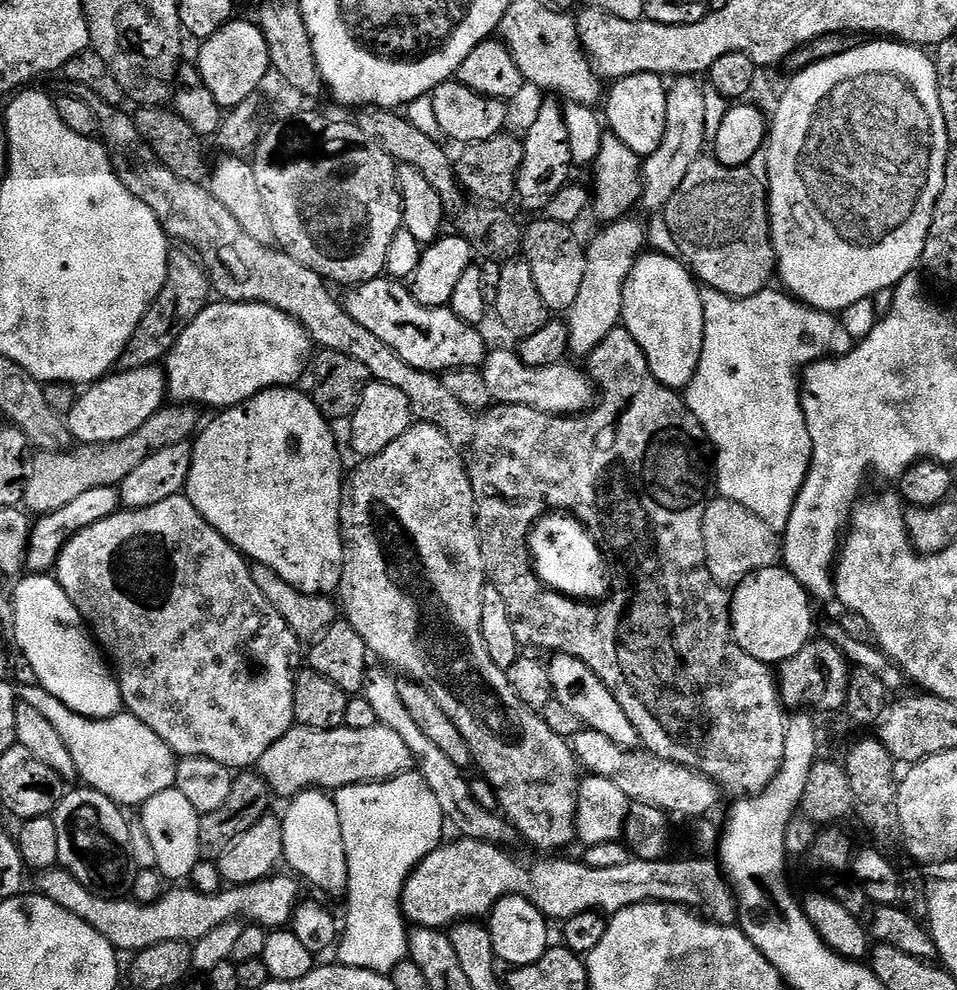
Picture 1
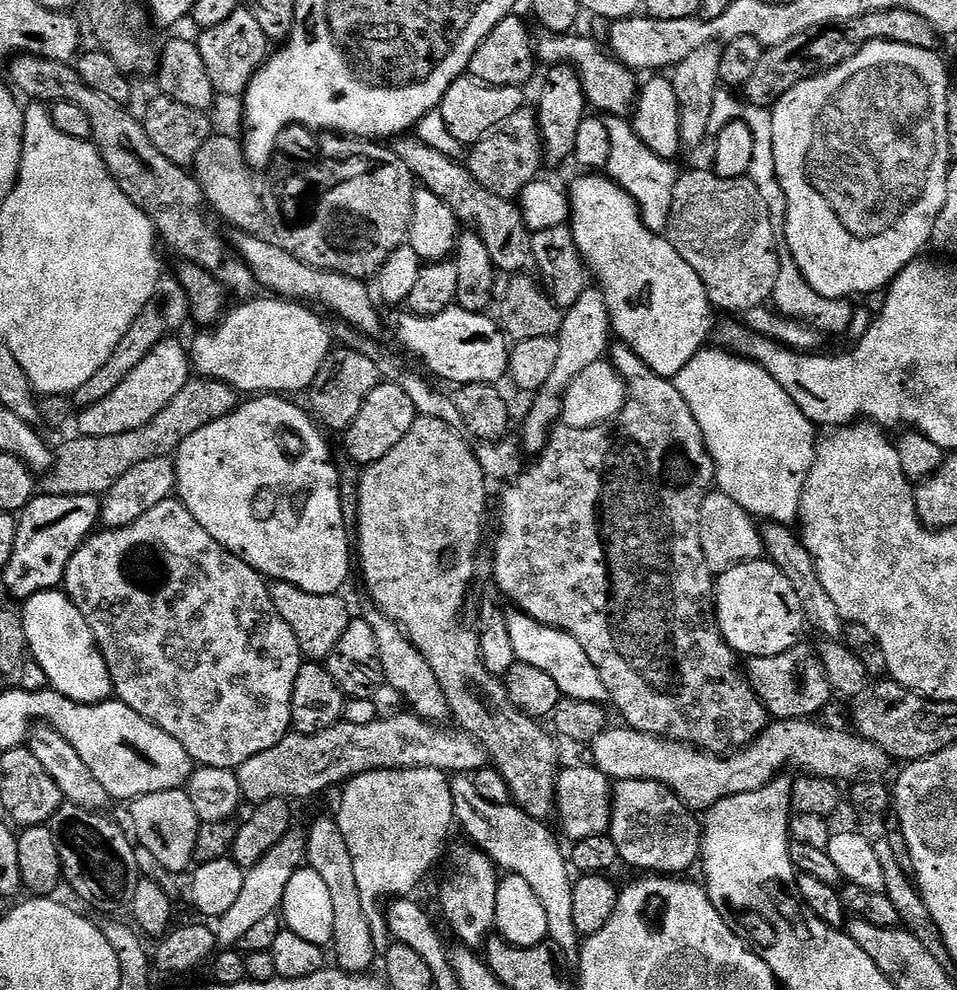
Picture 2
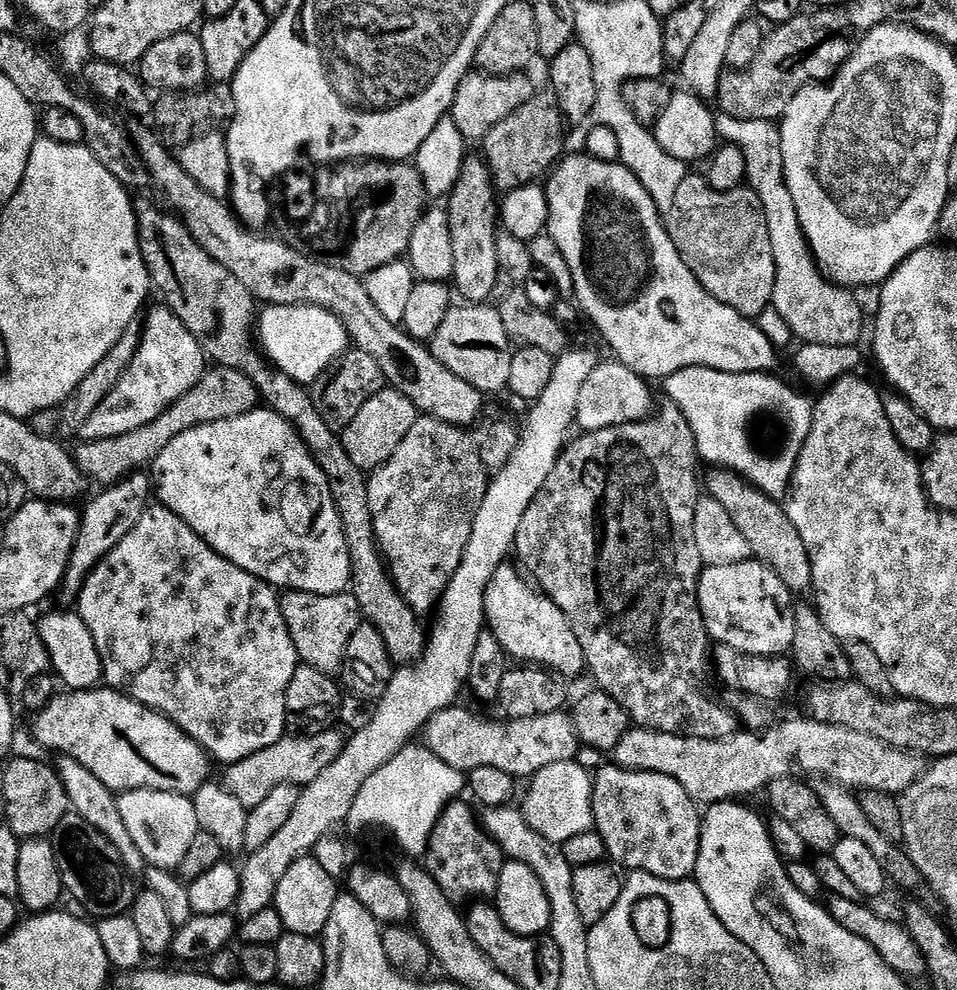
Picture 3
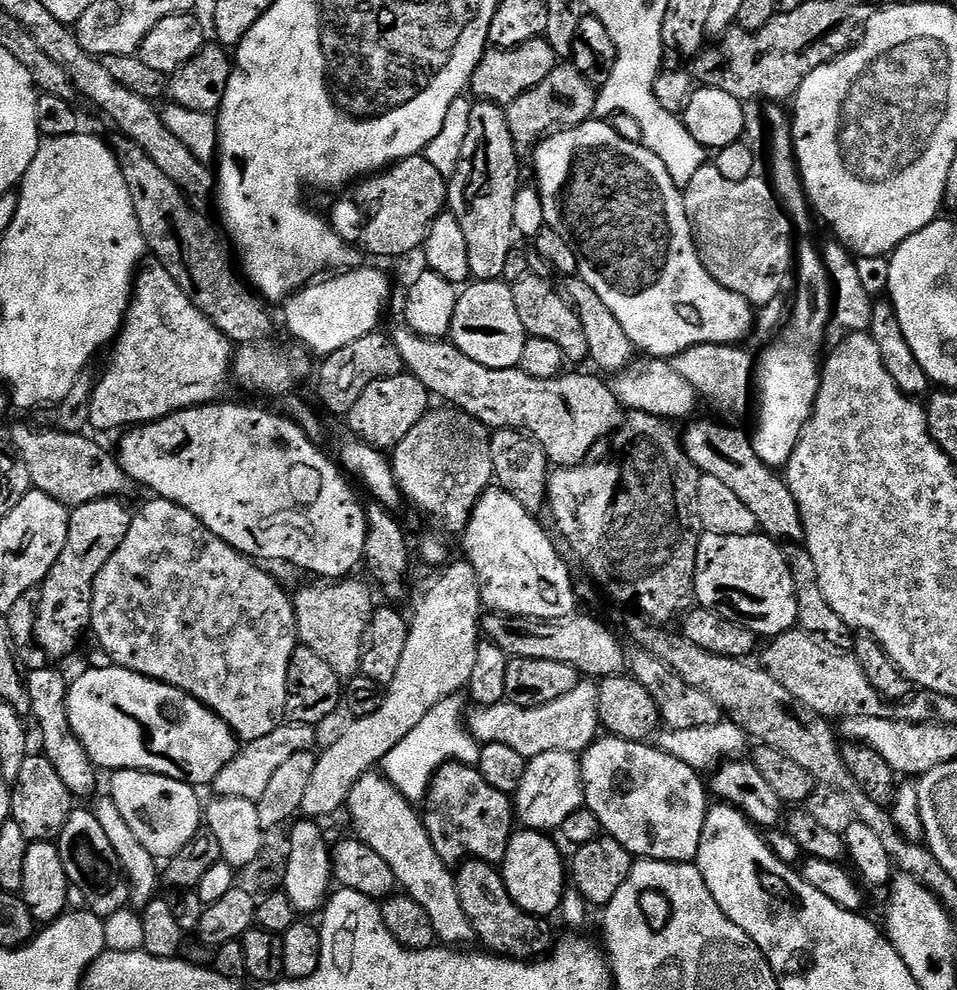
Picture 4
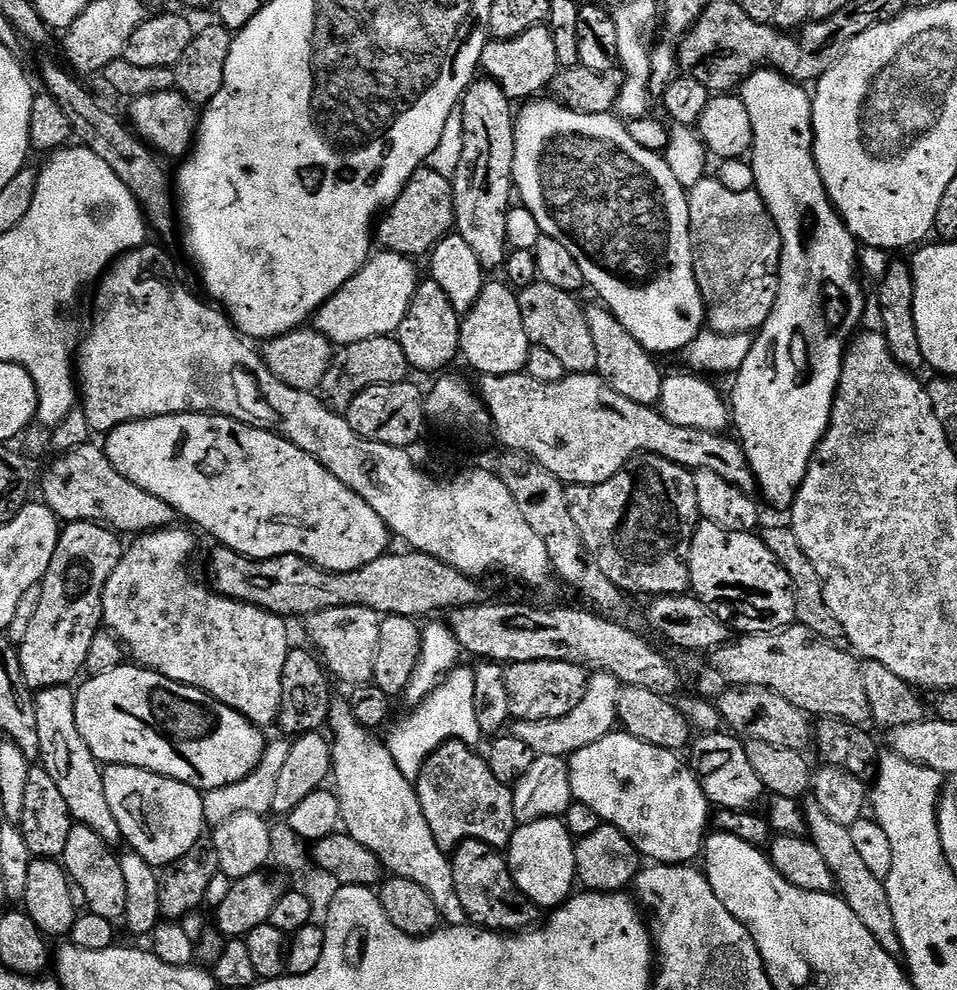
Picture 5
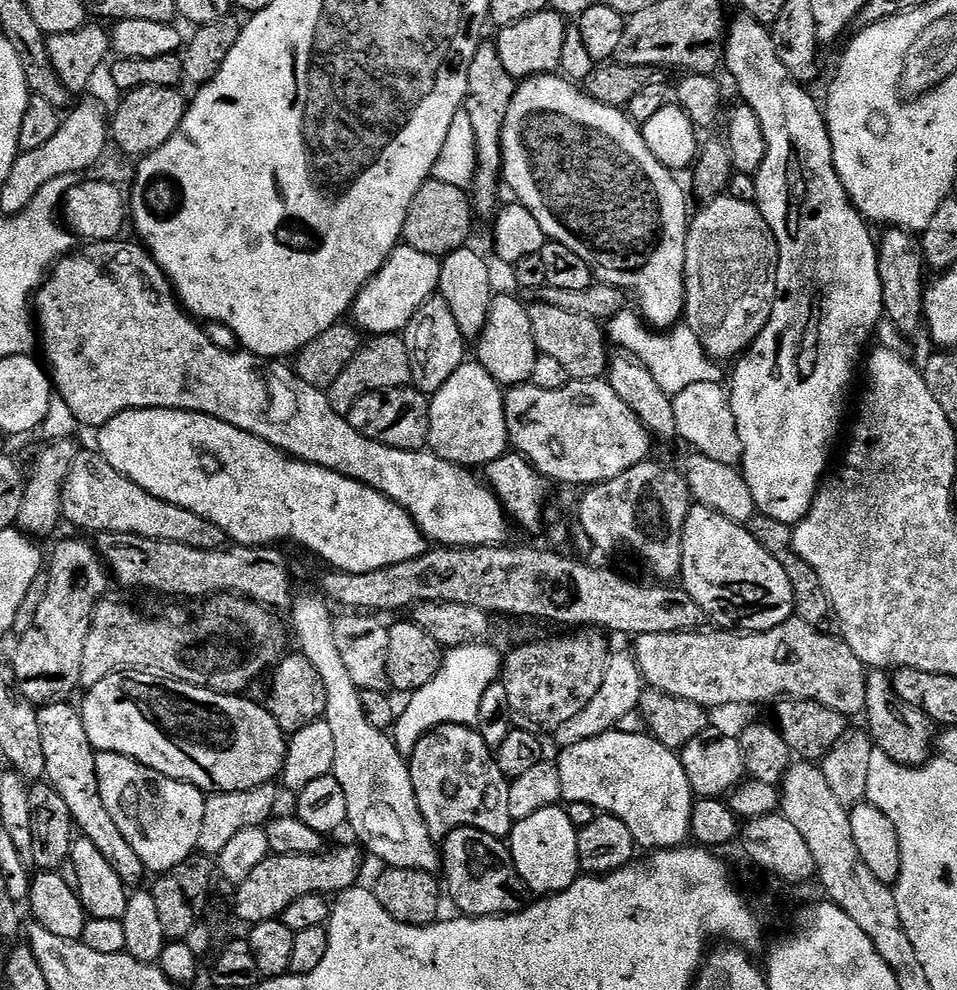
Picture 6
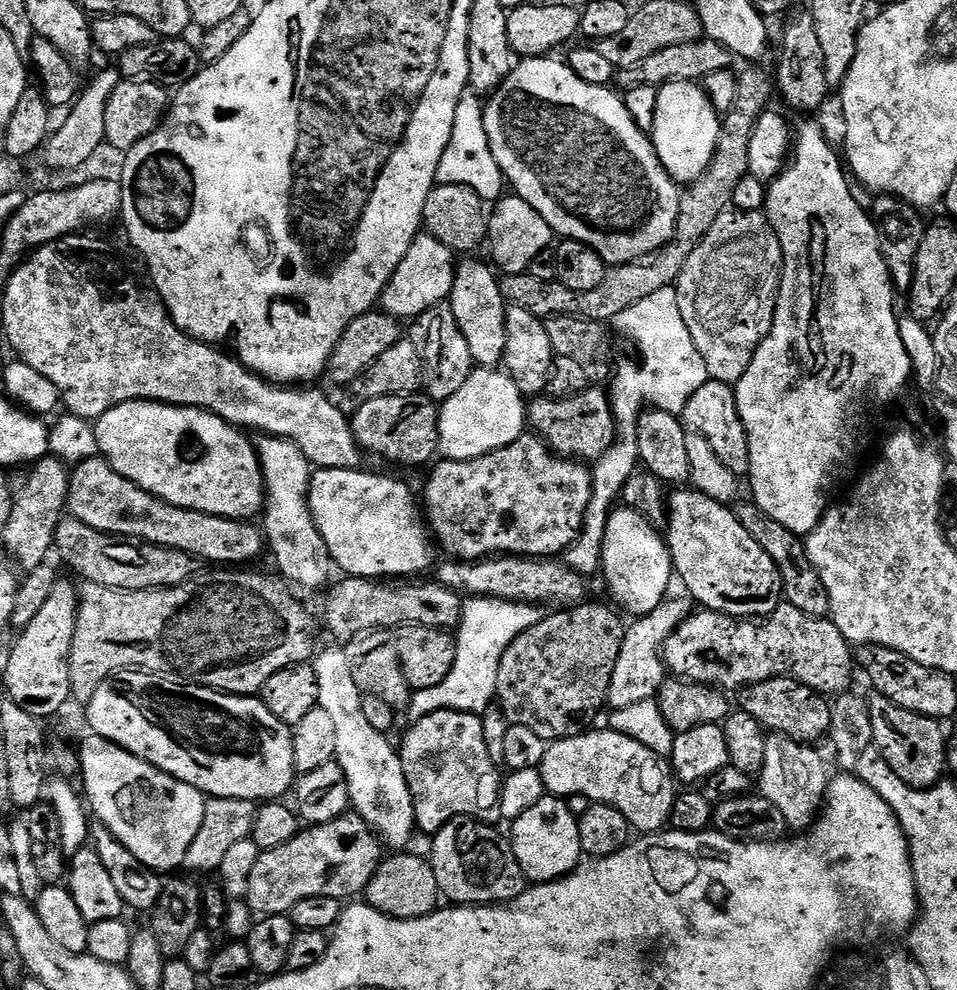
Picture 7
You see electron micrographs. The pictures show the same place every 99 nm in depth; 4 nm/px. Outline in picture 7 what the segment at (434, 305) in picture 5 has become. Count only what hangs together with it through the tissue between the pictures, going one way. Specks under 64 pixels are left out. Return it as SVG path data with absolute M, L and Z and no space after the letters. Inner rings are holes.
M451 303L436 304L422 315L415 317L412 326L410 339L418 350L418 358L424 371L423 391L431 400L443 402L462 386L474 369L470 346L466 346L466 338L462 335L458 321L454 319Z

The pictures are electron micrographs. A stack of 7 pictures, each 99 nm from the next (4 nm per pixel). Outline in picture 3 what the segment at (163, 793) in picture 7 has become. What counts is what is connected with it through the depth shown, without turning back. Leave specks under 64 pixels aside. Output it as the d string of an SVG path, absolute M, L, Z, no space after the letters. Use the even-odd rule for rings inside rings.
M135 788L133 792L125 792L117 802L118 812L126 824L138 850L153 868L179 869L182 858L186 858L186 849L190 842L202 831L198 822L198 814L194 810L191 799L187 796L177 796L174 792L156 792L152 788Z

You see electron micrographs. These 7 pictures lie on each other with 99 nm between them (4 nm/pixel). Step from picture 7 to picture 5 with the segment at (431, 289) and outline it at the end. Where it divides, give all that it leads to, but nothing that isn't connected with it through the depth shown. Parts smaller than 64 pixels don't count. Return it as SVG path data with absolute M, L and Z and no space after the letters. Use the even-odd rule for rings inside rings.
M377 251L364 268L358 270L358 274L354 274L354 278L338 289L332 299L316 313L315 331L328 337L336 346L399 333L402 318L406 318L406 310L410 310L410 302L421 282L412 264L415 263L409 257L397 252Z

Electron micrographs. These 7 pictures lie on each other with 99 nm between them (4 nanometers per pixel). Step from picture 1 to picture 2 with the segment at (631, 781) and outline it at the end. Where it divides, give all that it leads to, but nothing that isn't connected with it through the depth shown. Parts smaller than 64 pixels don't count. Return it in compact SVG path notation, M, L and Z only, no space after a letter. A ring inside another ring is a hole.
M811 719L777 720L769 723L756 740L746 748L731 754L709 754L675 740L640 732L636 728L605 727L591 741L591 763L613 781L658 780L665 788L679 796L693 810L707 810L719 800L738 794L750 794L766 786L785 771L787 764L800 768L801 773L837 782L855 782L866 774L880 774L890 763L883 748L855 731L839 732L836 728L823 728Z

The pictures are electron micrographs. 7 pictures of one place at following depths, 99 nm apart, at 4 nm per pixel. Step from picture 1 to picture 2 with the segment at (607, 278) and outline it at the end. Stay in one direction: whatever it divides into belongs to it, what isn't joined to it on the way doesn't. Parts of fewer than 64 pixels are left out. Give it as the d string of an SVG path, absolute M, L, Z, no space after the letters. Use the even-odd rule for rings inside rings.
M590 286L563 313L561 328L556 336L558 342L558 359L554 370L550 373L550 379L546 381L546 386L542 386L539 392L535 393L532 409L528 412L528 417L524 420L524 448L532 454L538 454L548 443L548 437L553 431L554 425L562 416L562 401L564 391L582 374L582 370L594 366L594 362L604 360L610 352L610 341L613 339L612 319L608 317L604 296L595 287Z

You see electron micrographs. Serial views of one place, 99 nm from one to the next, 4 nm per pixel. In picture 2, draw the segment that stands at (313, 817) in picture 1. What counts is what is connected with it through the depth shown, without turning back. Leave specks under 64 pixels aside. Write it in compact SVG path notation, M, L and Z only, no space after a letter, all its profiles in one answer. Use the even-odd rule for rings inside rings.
M335 819L320 820L306 836L306 860L312 869L322 874L326 886L330 889L330 903L334 906L334 949L339 967L345 972L367 973L376 956L377 941L372 939L372 931L368 925L368 915L360 904L358 882L354 878L354 866L350 858L350 850L340 833Z

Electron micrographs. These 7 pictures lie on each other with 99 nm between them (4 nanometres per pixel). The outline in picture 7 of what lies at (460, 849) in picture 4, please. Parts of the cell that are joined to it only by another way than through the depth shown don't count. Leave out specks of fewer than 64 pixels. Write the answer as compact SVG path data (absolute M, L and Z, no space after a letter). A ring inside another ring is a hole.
M443 708L426 714L411 727L398 751L402 774L406 774L410 786L417 829L434 834L459 816L488 818L491 812L495 813L500 802L502 772L486 750L482 716Z

